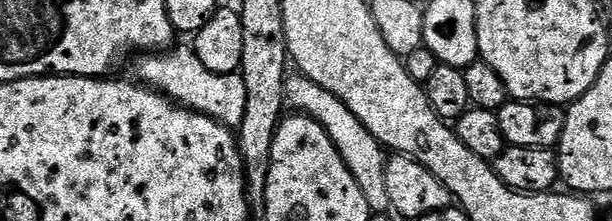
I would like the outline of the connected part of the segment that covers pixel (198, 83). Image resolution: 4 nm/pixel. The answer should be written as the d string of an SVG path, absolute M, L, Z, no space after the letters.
M193 47L177 48L161 54L143 55L139 59L142 61L138 64L137 79L143 85L169 96L183 108L191 108L194 112L218 120L231 130L237 130L244 122L244 112L248 107L248 90L244 86L244 78L238 72L229 72L227 76L212 74L212 70L208 70L208 66L196 58Z

